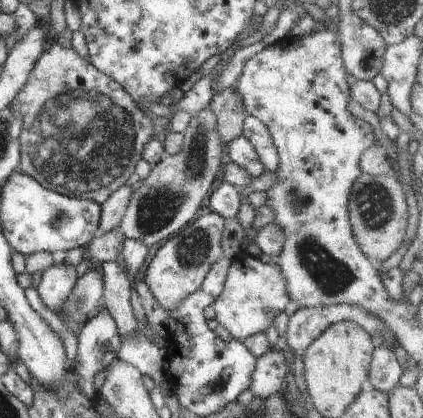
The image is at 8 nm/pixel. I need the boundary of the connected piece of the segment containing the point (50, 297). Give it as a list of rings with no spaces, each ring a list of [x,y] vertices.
[[[66,262],[52,264],[42,272],[40,284],[38,284],[38,294],[40,300],[44,302],[46,308],[58,313],[62,310],[66,298],[70,296],[77,281],[75,267]]]

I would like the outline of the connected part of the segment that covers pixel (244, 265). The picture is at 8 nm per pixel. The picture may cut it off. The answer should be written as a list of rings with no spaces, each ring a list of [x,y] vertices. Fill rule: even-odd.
[[[249,252],[233,257],[224,290],[211,305],[218,324],[224,326],[234,339],[243,341],[256,333],[266,333],[272,324],[282,323],[288,302],[290,296],[280,266],[262,263],[256,252]]]

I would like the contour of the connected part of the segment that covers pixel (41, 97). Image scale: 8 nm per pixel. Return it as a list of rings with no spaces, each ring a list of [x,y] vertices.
[[[55,40],[49,41],[44,54],[36,61],[24,90],[18,92],[12,101],[12,110],[18,110],[24,120],[18,171],[55,193],[79,196],[99,205],[135,178],[134,166],[141,159],[147,141],[155,138],[155,116],[138,107],[130,94],[113,78],[96,70],[88,59],[85,60],[74,49],[66,48]]]

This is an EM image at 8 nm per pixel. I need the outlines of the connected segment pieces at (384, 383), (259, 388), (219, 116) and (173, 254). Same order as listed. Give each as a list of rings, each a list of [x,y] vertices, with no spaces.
[[[383,344],[373,350],[369,366],[369,380],[373,388],[386,395],[390,394],[390,390],[398,386],[402,370],[394,350],[386,348]]]
[[[266,351],[256,359],[256,368],[252,374],[250,390],[255,396],[266,400],[274,394],[286,393],[286,375],[290,365],[282,351]]]
[[[234,86],[215,93],[209,104],[216,116],[216,132],[224,145],[243,134],[246,111]]]
[[[212,212],[206,214],[183,226],[154,254],[143,281],[162,310],[170,314],[202,286],[212,264],[223,256],[221,237],[226,229],[225,224],[224,218],[218,214]]]

